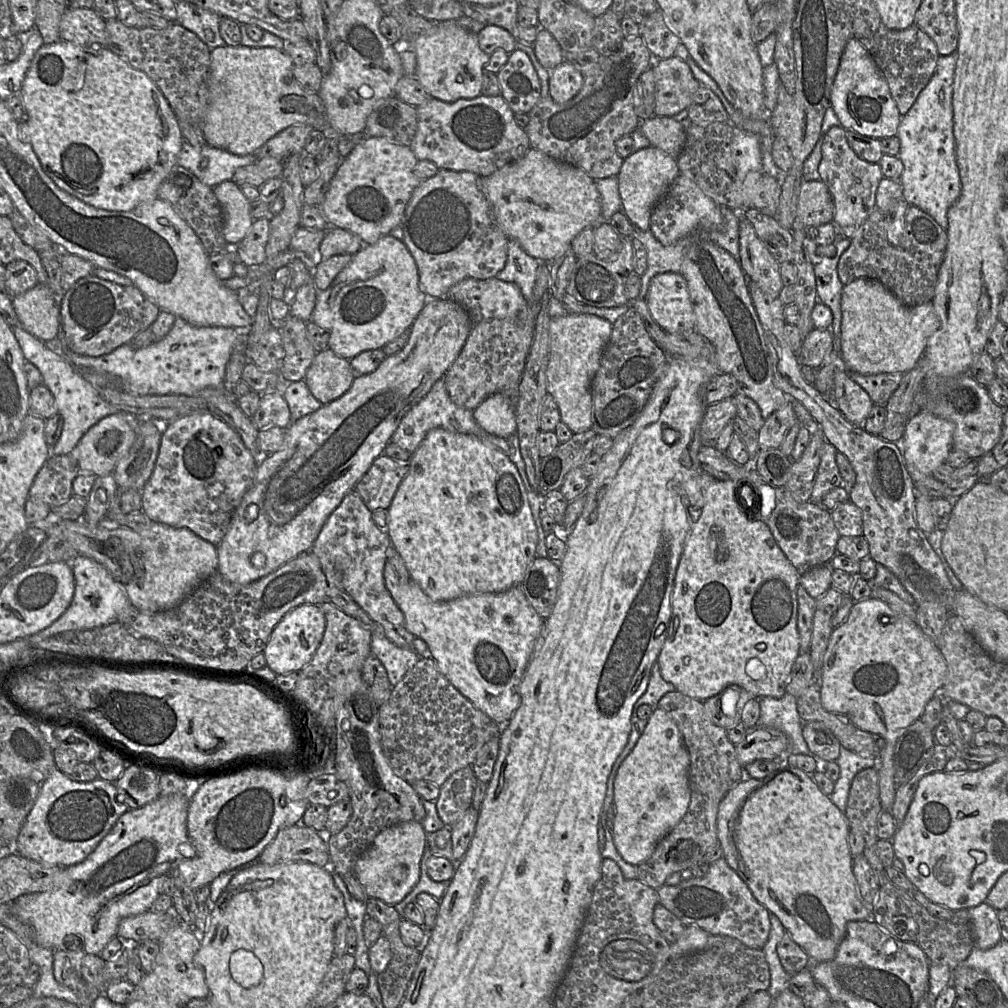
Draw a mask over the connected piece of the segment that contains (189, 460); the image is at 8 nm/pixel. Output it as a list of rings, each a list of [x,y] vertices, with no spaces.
[[[201,411],[190,415],[178,418],[168,424],[162,425],[163,434],[160,443],[158,458],[155,463],[151,477],[145,484],[142,490],[142,511],[153,521],[160,524],[165,524],[174,528],[186,527],[192,530],[195,534],[207,540],[217,547],[226,535],[231,519],[236,508],[241,503],[246,492],[253,486],[256,470],[258,465],[258,457],[253,454],[243,443],[239,434],[227,425],[222,419],[216,417],[209,411]]]

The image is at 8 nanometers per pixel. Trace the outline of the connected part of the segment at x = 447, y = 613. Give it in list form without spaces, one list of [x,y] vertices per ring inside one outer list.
[[[388,558],[383,576],[387,590],[404,614],[407,630],[427,643],[429,656],[435,661],[439,671],[477,709],[496,724],[506,725],[520,705],[522,678],[545,621],[528,603],[520,585],[501,593],[469,594],[450,601],[435,602],[414,581],[400,584]]]

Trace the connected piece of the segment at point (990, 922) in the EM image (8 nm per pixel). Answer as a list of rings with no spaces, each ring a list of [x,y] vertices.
[[[987,902],[968,909],[972,924],[975,947],[988,950],[1001,941],[997,910]]]

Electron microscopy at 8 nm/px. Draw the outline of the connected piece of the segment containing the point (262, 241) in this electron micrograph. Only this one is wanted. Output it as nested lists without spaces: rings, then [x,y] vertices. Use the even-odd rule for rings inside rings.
[[[270,217],[254,221],[245,238],[238,244],[238,258],[247,267],[259,266],[266,259]]]

